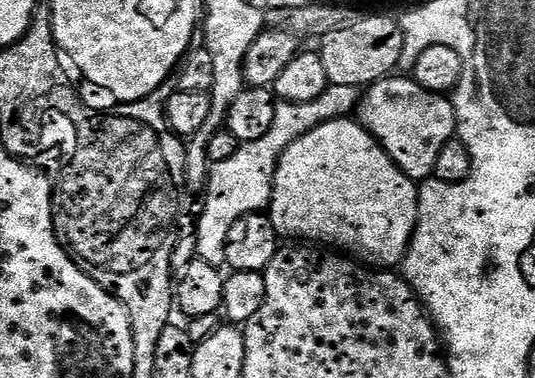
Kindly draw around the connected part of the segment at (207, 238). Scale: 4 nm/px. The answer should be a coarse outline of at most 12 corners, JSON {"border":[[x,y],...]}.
{"border":[[331,84],[279,102],[273,126],[211,164],[198,259],[222,269],[237,218],[263,212],[285,150],[358,109],[360,89]]}

